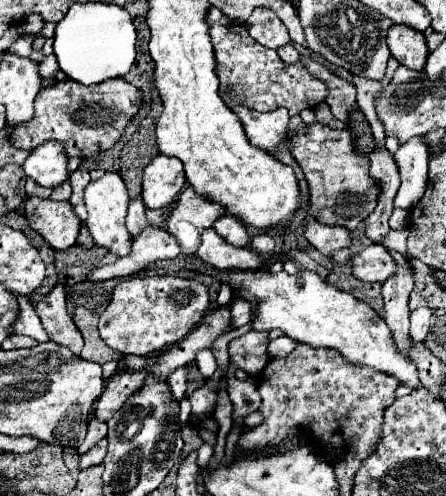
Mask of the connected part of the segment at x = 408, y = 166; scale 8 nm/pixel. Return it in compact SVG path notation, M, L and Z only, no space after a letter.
M411 137L409 141L399 145L393 157L401 175L401 185L393 205L409 209L423 197L427 187L429 143L425 141L425 137Z

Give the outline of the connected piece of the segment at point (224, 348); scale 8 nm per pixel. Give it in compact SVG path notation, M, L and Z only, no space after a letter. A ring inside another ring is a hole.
M251 322L222 335L213 343L211 350L216 358L218 368L223 372L223 377L221 379L223 384L227 383L226 373L229 365L228 344L234 338L239 337L250 330L252 330Z

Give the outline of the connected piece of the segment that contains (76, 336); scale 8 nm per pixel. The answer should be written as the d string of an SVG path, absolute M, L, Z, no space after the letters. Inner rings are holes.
M57 283L41 301L33 303L37 315L41 317L43 329L49 333L51 341L67 345L75 355L79 355L83 347L83 337L65 307L65 287Z

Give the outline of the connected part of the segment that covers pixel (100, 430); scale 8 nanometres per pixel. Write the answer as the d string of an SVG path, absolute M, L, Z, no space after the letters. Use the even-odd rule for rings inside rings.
M89 421L89 431L87 431L87 437L85 437L85 441L79 445L79 455L81 453L85 453L85 451L89 451L97 441L101 441L101 439L105 439L107 437L107 425L105 423L99 423L99 421Z

